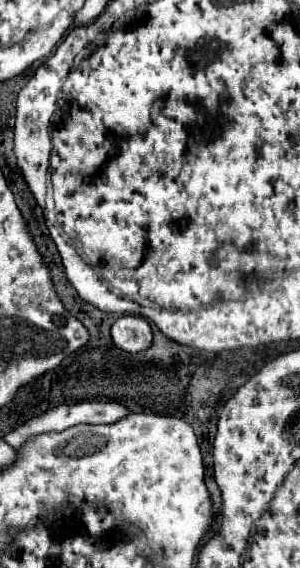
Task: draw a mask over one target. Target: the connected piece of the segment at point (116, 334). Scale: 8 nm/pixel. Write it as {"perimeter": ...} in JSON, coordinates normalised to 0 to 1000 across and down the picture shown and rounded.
{"perimeter":[[[403,555],[377,569],[377,604],[430,621],[483,618],[503,607],[503,572],[463,555]]]}

